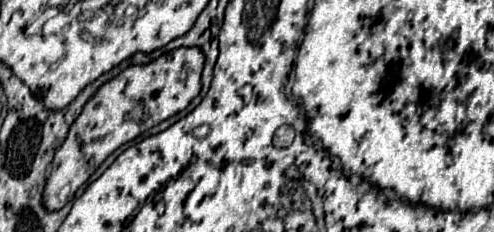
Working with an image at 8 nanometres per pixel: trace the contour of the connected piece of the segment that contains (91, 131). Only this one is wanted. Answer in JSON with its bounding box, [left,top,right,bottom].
[43,48,203,212]

